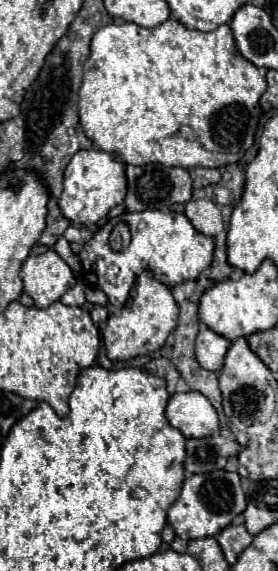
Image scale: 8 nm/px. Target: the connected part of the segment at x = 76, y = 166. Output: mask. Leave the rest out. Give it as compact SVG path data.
M99 148L79 150L73 154L65 168L63 178L63 194L59 198L59 208L63 216L79 226L93 226L99 218L107 216L107 212L123 204L127 192L127 178L125 178L125 164L117 160L115 154L103 152Z

